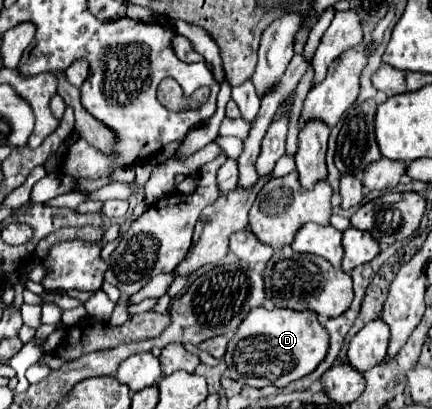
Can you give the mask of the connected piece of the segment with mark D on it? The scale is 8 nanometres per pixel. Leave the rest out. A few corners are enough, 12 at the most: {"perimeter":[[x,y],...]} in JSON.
{"perimeter":[[252,309],[228,341],[250,387],[312,373],[328,351],[314,311]]}

